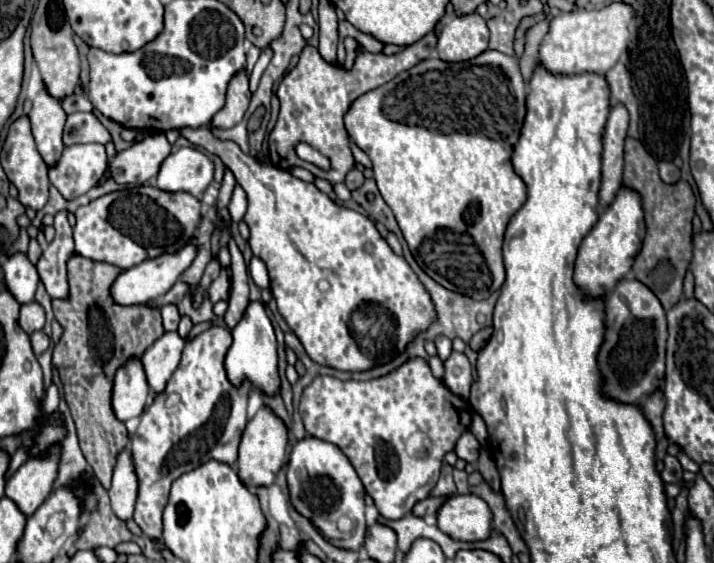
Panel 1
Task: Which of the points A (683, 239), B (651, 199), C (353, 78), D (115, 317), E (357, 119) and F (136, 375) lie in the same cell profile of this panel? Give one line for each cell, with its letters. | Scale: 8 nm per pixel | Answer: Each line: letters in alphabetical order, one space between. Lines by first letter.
A B
C
D
E
F

